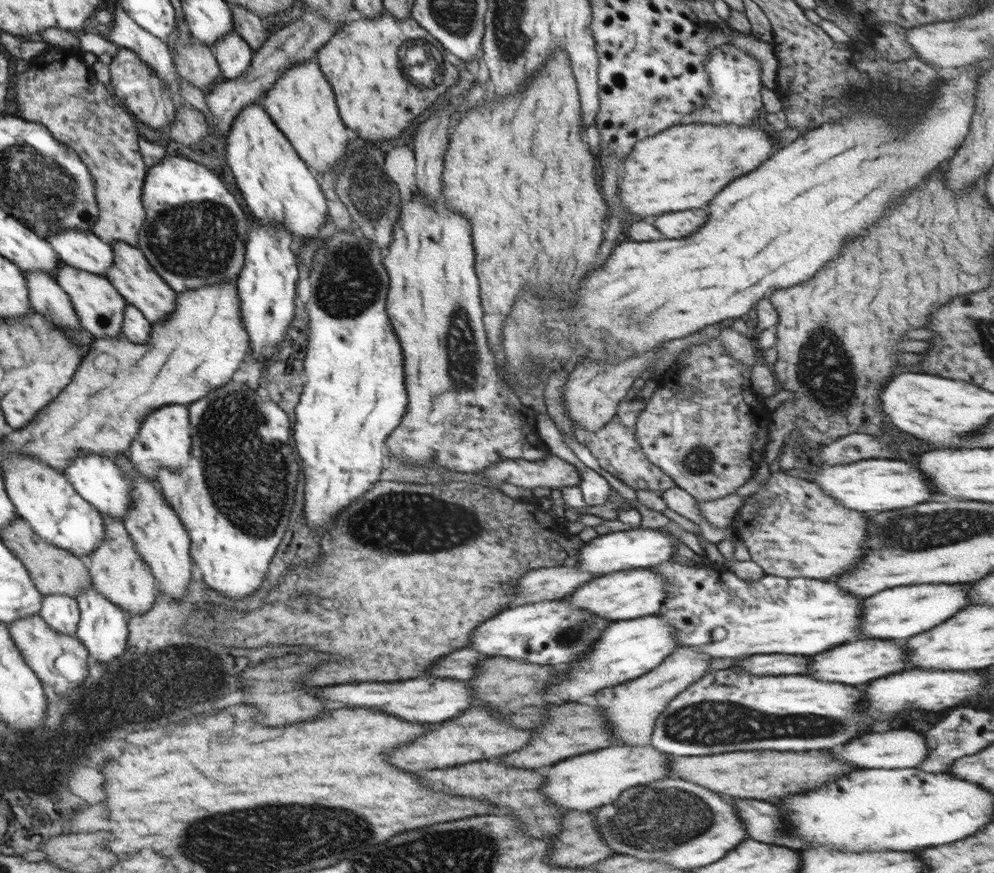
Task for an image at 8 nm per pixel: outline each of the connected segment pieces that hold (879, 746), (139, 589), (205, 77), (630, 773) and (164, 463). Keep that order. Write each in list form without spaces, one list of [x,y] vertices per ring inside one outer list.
[[[892,730],[892,732],[884,732],[884,734],[866,734],[866,736],[850,740],[848,744],[843,744],[838,748],[842,748],[842,750],[840,752],[826,750],[824,753],[834,754],[834,758],[848,762],[851,766],[857,766],[860,769],[914,768],[926,758],[928,752],[924,736],[916,734],[916,732],[910,732],[910,730]]]
[[[101,514],[101,517],[105,523],[105,540],[89,554],[91,584],[103,597],[126,612],[126,616],[147,613],[156,598],[155,576],[140,558],[141,554],[124,522],[114,515]]]
[[[196,39],[186,44],[176,41],[171,54],[179,76],[204,92],[224,80],[212,48]]]
[[[651,744],[608,746],[561,760],[548,768],[541,768],[545,775],[541,792],[564,812],[591,811],[596,807],[616,801],[624,790],[670,777],[670,759],[670,755],[654,748]]]
[[[162,406],[162,410],[156,409],[142,422],[142,434],[134,438],[128,453],[130,462],[134,462],[141,475],[157,481],[162,470],[170,469],[179,471],[186,468],[186,460],[190,456],[190,434],[188,434],[188,408],[186,406]]]

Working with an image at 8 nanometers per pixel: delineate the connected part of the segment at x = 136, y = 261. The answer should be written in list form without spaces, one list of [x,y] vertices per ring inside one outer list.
[[[114,241],[110,244],[113,250],[113,263],[107,270],[107,278],[117,290],[125,297],[128,304],[133,304],[142,311],[142,314],[151,322],[159,323],[170,316],[177,308],[176,292],[170,288],[154,270],[143,252],[127,242]]]

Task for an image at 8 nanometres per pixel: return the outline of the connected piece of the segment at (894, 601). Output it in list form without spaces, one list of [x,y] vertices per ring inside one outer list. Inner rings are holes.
[[[942,584],[942,586],[898,586],[890,590],[882,590],[882,594],[874,594],[862,602],[862,620],[860,632],[868,638],[910,638],[924,630],[934,628],[936,624],[946,622],[958,610],[966,606],[966,586],[964,584]]]

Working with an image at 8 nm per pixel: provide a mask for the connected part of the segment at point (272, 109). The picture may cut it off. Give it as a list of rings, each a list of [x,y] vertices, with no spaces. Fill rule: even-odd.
[[[316,58],[306,59],[287,68],[263,96],[262,104],[300,158],[318,173],[332,172],[343,159],[348,144],[346,126],[342,124],[334,92]]]

